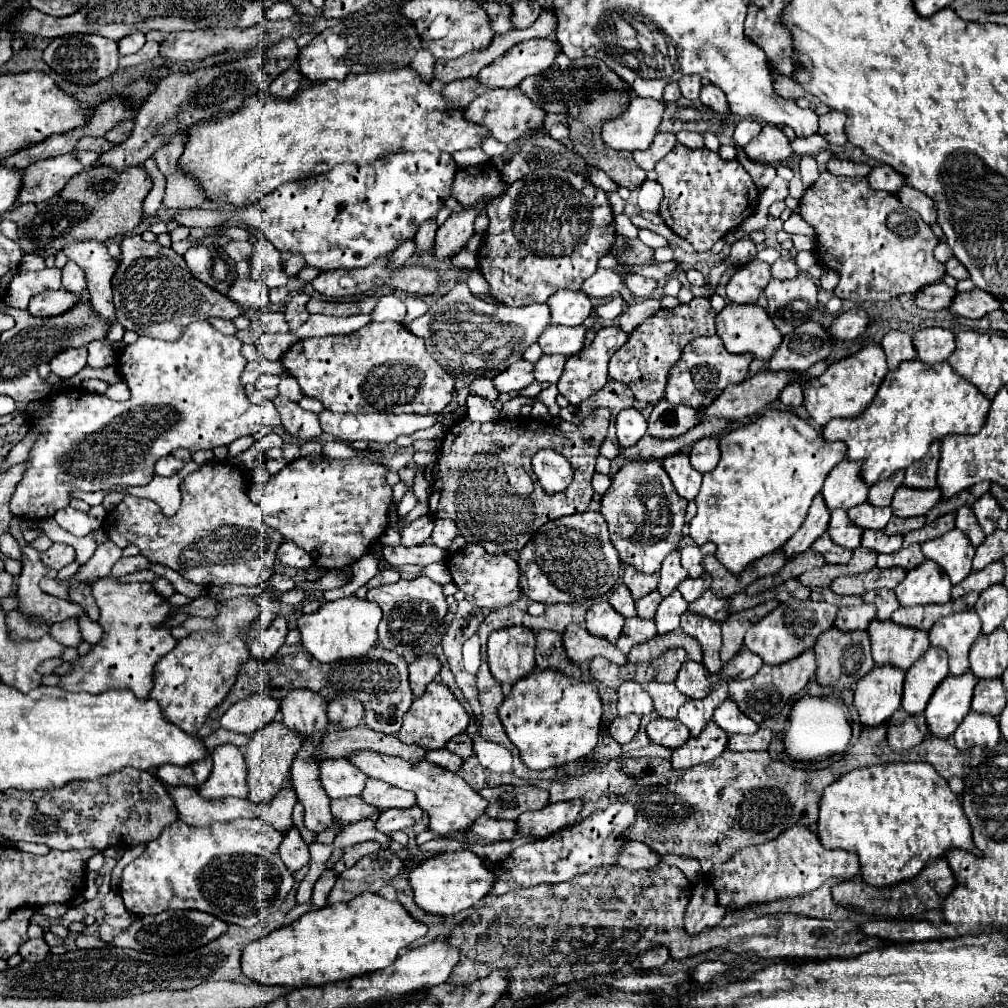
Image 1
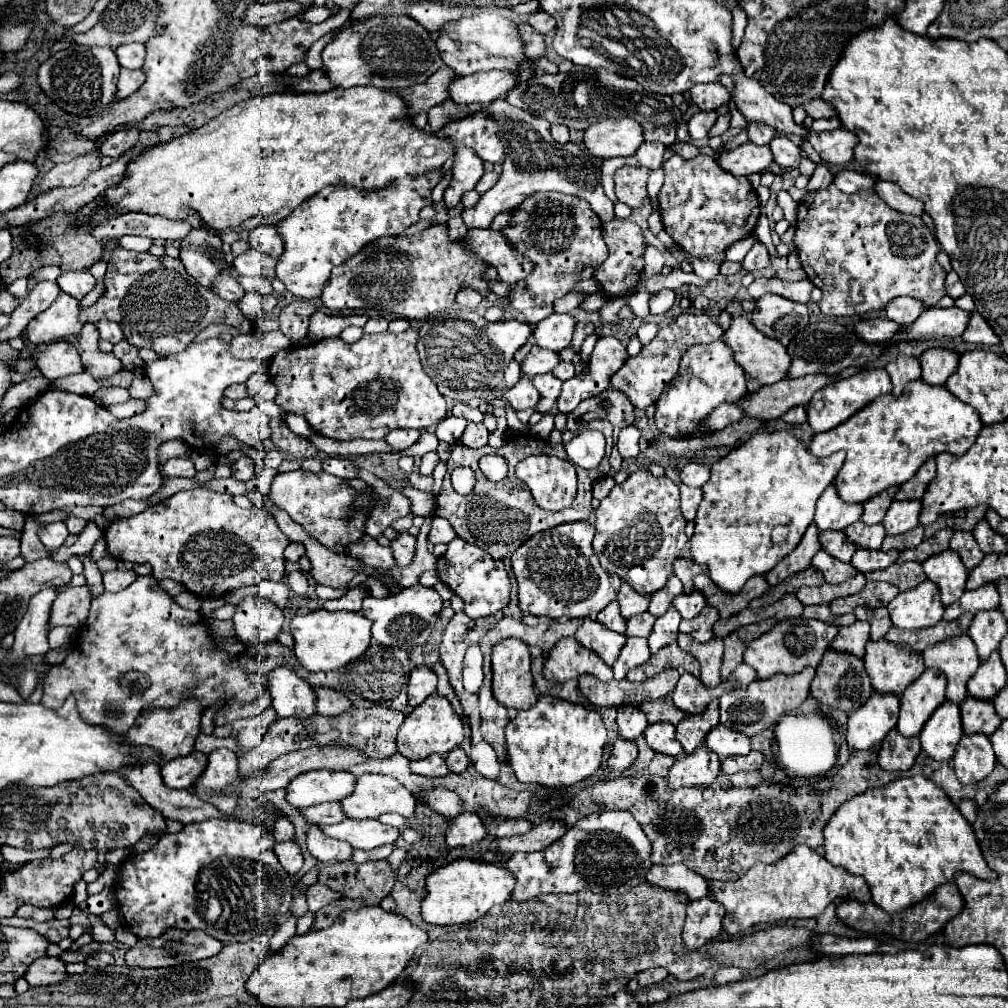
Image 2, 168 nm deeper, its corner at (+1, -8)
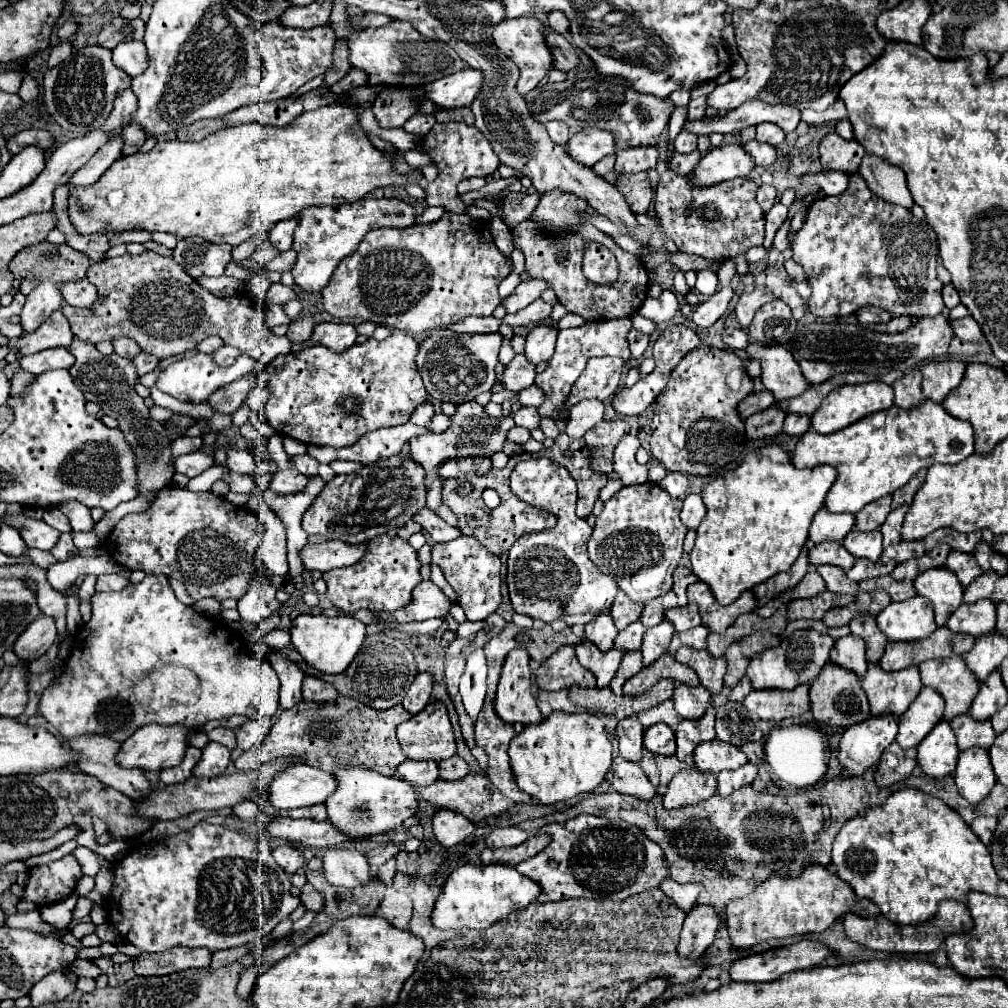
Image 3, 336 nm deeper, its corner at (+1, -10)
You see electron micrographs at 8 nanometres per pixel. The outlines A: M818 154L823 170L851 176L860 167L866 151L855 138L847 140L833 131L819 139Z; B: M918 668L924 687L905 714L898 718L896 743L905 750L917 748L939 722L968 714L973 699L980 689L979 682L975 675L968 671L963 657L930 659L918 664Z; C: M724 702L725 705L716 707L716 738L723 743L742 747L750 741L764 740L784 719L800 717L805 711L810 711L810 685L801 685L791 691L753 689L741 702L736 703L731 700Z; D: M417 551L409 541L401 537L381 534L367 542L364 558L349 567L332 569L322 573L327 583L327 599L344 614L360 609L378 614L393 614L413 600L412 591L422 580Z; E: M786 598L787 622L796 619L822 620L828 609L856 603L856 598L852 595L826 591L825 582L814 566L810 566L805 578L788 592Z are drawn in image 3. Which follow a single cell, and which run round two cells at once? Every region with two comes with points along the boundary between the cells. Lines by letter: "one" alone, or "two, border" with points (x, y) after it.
A: one
B: two, border (924, 687), (931, 687), (943, 700), (942, 713), (944, 719)
C: one
D: one
E: two, border (825, 589), (823, 592), (807, 598), (790, 599), (787, 601)

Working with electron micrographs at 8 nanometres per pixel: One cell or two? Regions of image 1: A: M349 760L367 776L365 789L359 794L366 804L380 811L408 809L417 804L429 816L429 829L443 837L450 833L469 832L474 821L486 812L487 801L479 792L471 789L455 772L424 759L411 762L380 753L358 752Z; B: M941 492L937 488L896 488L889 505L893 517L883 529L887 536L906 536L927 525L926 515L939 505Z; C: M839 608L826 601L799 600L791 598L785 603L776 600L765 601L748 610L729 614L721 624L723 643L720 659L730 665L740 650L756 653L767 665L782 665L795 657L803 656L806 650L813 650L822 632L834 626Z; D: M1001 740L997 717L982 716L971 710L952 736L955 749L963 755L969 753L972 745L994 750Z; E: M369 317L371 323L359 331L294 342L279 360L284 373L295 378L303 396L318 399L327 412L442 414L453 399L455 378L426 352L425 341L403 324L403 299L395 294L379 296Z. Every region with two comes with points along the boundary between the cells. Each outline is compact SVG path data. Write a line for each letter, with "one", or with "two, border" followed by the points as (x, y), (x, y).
A: two, border (367, 778), (379, 778), (392, 785), (409, 790), (417, 803)
B: two, border (893, 516), (903, 518), (916, 515), (925, 516)
C: two, border (779, 603), (776, 608), (763, 616), (745, 633), (742, 643), (744, 648)
D: one
E: two, border (371, 322), (394, 320), (402, 323)

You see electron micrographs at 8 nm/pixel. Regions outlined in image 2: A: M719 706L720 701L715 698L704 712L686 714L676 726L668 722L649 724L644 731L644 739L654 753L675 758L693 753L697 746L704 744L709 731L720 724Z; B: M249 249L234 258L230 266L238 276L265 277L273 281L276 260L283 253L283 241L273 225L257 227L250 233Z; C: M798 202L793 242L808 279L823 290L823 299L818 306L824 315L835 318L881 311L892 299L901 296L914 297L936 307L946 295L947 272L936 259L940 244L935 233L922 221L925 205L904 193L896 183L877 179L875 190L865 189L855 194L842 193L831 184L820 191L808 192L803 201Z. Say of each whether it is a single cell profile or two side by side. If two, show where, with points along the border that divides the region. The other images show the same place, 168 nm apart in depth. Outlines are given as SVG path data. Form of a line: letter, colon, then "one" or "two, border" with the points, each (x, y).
A: two, border (676, 726), (675, 738), (685, 753)
B: two, border (249, 246), (270, 254), (276, 259)
C: two, border (875, 190), (891, 208), (898, 212), (921, 217)

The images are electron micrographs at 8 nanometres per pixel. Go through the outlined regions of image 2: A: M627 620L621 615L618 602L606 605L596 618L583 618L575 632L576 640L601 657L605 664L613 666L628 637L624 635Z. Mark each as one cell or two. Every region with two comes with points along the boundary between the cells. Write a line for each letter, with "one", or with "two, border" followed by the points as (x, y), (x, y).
A: two, border (595, 618), (607, 628), (623, 634)

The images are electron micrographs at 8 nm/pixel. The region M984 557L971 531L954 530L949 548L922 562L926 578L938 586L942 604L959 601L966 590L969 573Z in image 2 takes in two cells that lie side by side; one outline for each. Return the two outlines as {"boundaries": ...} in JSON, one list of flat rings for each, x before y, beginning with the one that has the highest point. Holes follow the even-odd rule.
{"boundaries":[[[954,530,949,548,953,549,953,552,957,552,961,557,962,564,969,572,976,568,984,557,984,553,982,553,980,545,977,544,971,531]],[[947,548,922,562,926,578,938,586,942,604,952,605,959,601,966,590,969,571,962,564,961,557,953,549]]]}

